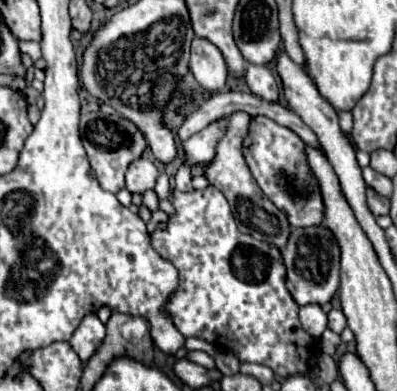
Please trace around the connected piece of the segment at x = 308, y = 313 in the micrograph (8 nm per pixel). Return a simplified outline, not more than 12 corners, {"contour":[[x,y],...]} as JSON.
{"contour":[[303,305],[303,329],[317,339],[327,329],[327,313],[319,305]]}

